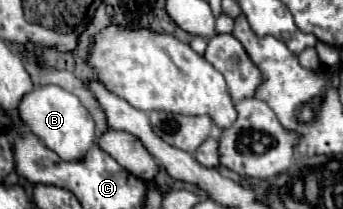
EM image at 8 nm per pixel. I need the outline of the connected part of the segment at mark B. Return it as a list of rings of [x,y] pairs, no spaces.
[[[43,85],[41,89],[33,89],[31,93],[27,93],[21,101],[19,111],[21,111],[23,123],[63,161],[83,161],[87,151],[93,145],[97,145],[93,117],[73,93],[57,85]]]

